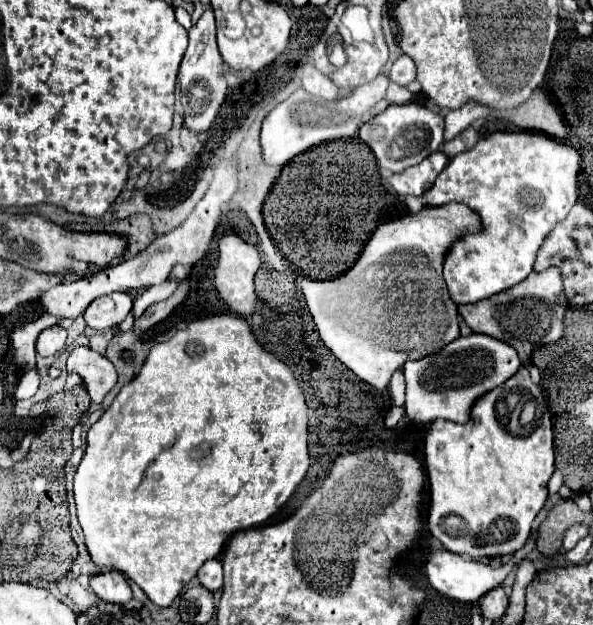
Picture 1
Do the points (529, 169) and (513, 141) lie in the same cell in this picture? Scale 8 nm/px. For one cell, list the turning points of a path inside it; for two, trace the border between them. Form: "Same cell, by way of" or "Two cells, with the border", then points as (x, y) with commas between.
Same cell, by way of (520, 155)

